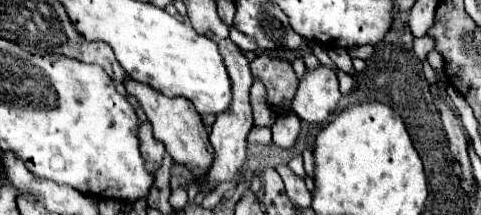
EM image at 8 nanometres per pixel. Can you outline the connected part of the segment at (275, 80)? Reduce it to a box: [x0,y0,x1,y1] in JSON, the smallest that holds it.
[251,54,297,114]

